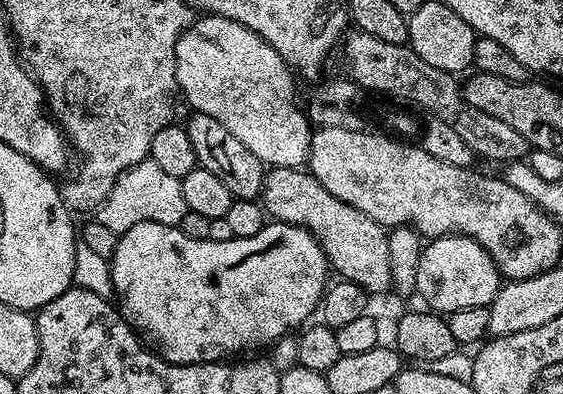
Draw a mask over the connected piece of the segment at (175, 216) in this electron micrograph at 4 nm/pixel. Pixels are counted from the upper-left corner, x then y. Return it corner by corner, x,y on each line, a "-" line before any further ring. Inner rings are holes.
144,159
139,165
127,169
115,181
111,193
101,202
95,212
95,219
119,237
131,225
140,223
158,223
168,227
177,227
185,216
185,202
181,180
171,177
164,169
159,169
153,159

